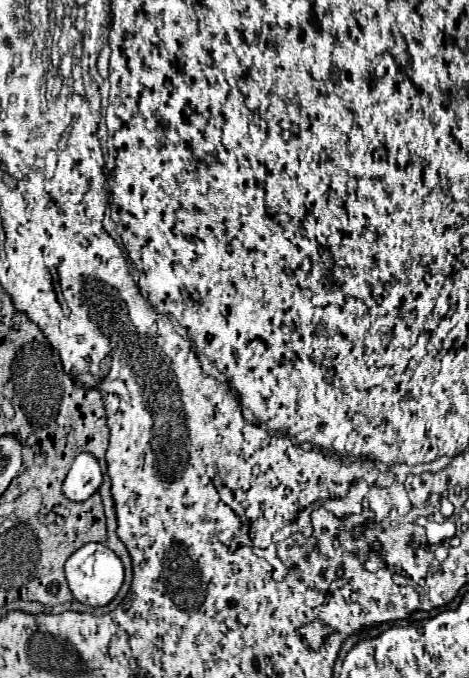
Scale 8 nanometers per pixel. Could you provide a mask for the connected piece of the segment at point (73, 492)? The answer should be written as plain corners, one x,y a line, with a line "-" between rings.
80,453
64,479
62,491
70,501
86,501
100,489
100,485
102,471
96,457
90,453

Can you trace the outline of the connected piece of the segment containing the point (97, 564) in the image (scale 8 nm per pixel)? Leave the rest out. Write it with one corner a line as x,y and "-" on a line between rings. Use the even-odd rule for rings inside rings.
86,543
66,561
66,581
76,601
88,607
102,607
108,605
120,591
124,581
124,567
122,561
116,557
116,553
110,551
106,545

